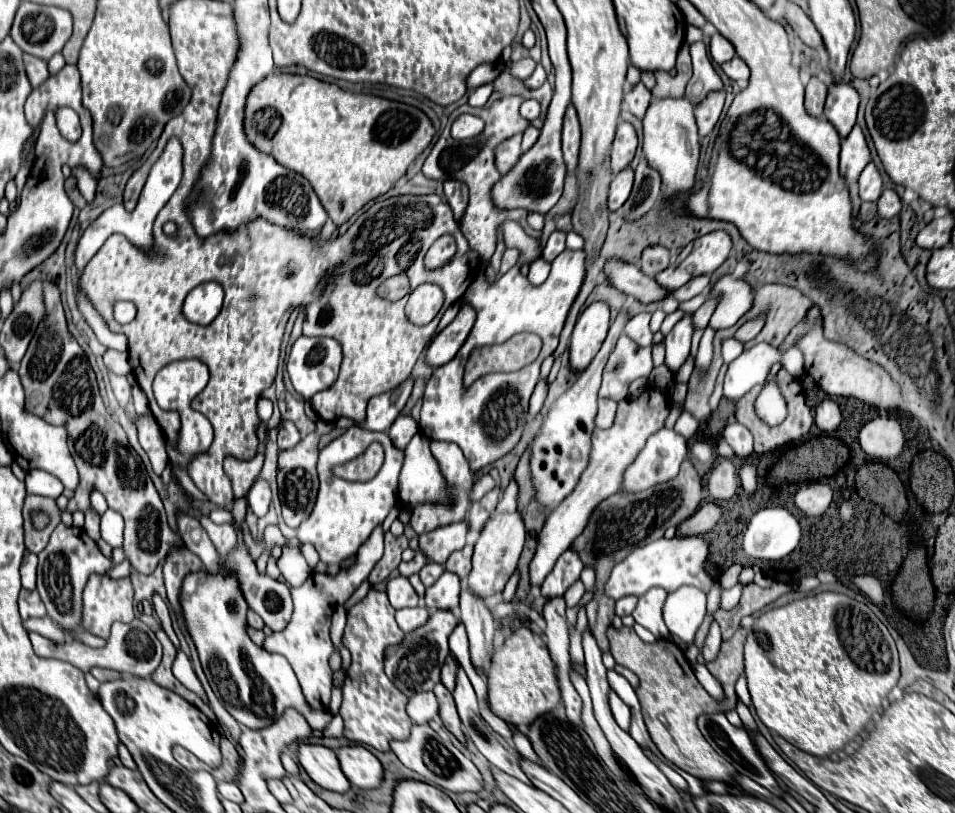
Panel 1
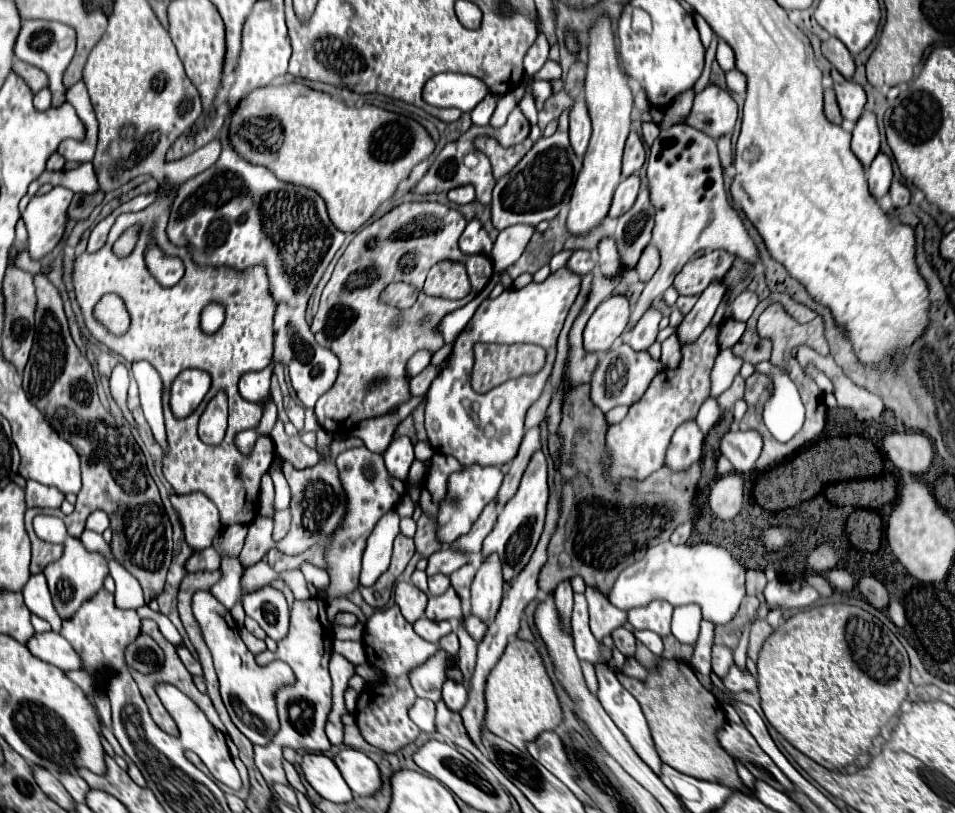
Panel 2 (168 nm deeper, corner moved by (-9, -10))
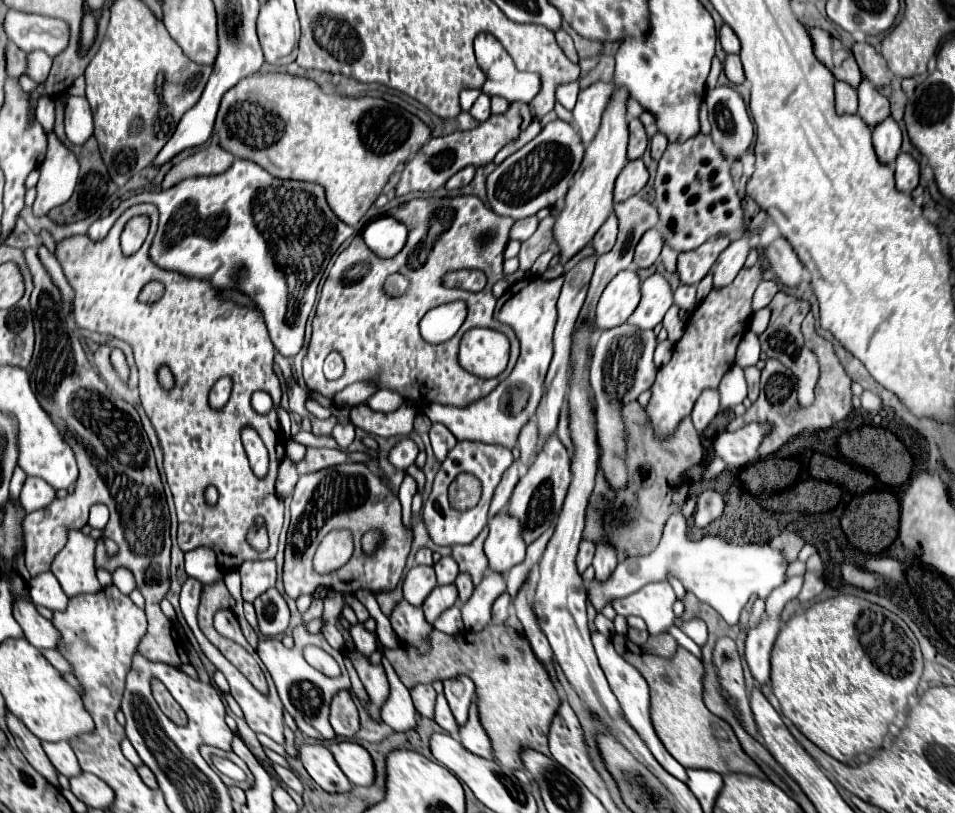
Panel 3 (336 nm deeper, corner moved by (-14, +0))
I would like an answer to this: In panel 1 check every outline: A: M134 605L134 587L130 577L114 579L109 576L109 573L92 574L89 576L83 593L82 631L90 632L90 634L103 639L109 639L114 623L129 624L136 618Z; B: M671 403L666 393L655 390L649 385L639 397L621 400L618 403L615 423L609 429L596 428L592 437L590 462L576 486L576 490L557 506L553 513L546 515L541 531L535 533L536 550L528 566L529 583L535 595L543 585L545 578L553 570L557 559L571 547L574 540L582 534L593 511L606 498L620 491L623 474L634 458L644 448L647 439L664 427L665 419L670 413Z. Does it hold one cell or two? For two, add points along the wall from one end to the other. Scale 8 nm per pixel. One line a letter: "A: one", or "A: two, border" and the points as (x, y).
A: one
B: one

